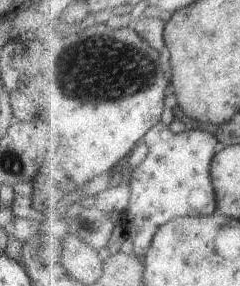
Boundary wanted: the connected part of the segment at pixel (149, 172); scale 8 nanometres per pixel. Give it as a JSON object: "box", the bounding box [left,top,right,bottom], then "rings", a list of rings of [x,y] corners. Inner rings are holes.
{"box":[127,123,219,257],"rings":[[[159,123],[150,134],[145,138],[145,143],[150,147],[150,153],[146,160],[133,171],[135,179],[133,179],[133,209],[139,215],[131,215],[127,211],[127,231],[133,237],[135,245],[137,245],[137,255],[139,257],[147,257],[149,247],[155,239],[155,235],[173,219],[178,219],[181,215],[187,215],[189,207],[191,207],[191,215],[213,215],[218,213],[218,192],[214,185],[214,175],[212,168],[214,167],[214,158],[217,157],[217,145],[219,139],[215,135],[211,135],[209,131],[187,130],[179,135],[171,131],[171,127],[167,123]]]}

